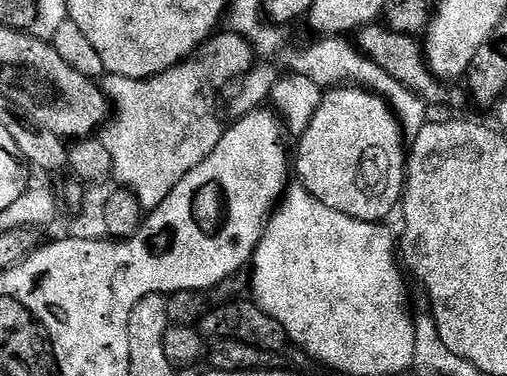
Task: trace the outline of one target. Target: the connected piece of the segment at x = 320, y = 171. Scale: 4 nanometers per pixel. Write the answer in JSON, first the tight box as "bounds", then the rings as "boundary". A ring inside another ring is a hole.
{"bounds":[295,86,407,223],"boundary":[[[338,86],[336,88],[328,89],[322,95],[319,106],[315,110],[315,114],[311,118],[311,122],[306,126],[304,132],[300,133],[299,140],[301,145],[297,148],[297,160],[295,156],[295,176],[299,181],[301,187],[305,188],[310,195],[323,202],[324,206],[329,206],[331,210],[337,210],[341,214],[350,215],[351,218],[361,219],[363,222],[371,223],[373,221],[381,222],[389,216],[400,205],[405,191],[405,169],[407,167],[407,148],[406,145],[401,145],[401,131],[403,125],[397,119],[397,115],[393,109],[385,103],[381,97],[375,95],[373,92],[367,92],[363,88],[356,86]]]}

